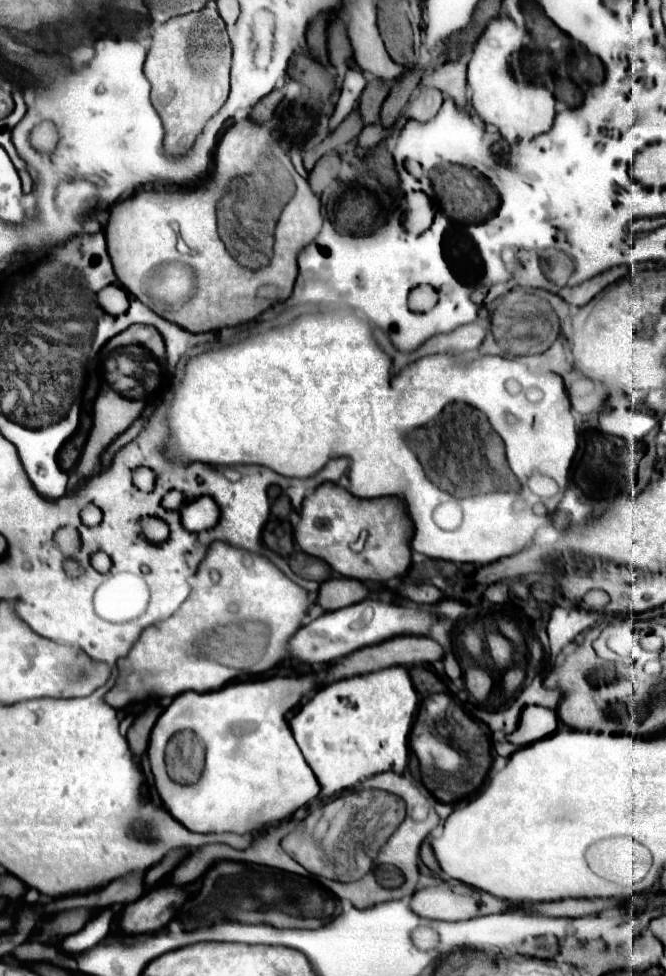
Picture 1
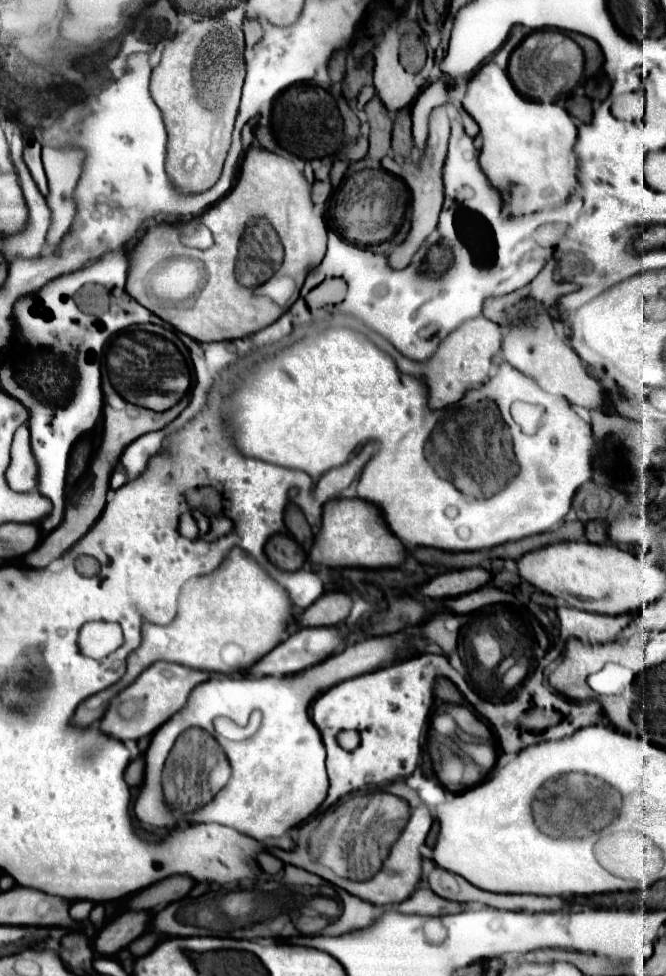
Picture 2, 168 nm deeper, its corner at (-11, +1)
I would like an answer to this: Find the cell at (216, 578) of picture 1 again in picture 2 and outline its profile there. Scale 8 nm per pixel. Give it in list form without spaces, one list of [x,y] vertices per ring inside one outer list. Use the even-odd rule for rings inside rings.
[[[234,547],[216,571],[190,579],[184,585],[178,613],[172,623],[144,625],[142,643],[128,657],[128,671],[124,679],[82,701],[72,717],[72,723],[78,727],[96,725],[104,715],[108,701],[156,661],[172,661],[222,675],[240,675],[240,671],[256,663],[288,637],[286,627],[292,621],[292,603],[284,587],[270,579],[254,559],[248,559],[244,551]]]

